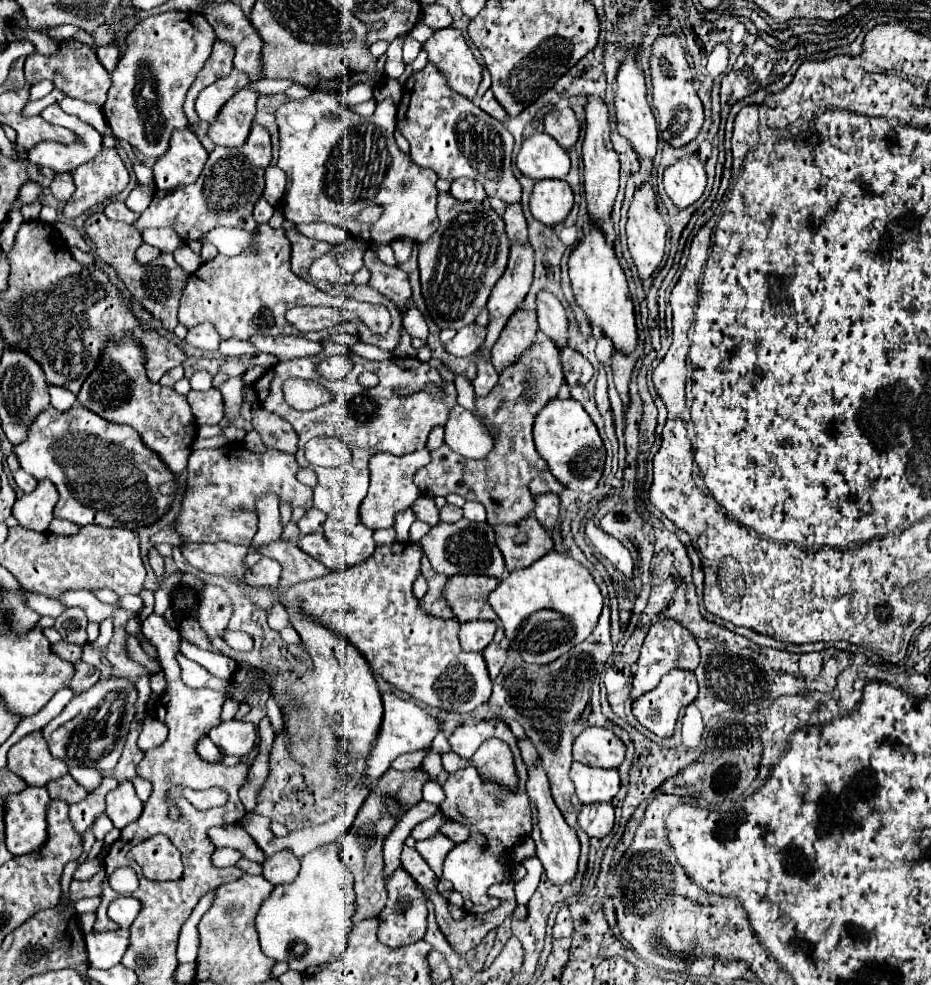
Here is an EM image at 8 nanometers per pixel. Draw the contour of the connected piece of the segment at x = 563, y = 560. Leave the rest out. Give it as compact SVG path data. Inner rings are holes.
M548 552L532 566L510 572L508 578L504 578L496 586L496 590L490 592L488 600L504 624L506 638L510 640L510 648L520 652L520 656L530 664L548 664L548 662L560 658L562 654L570 652L570 648L574 648L576 644L584 642L596 628L598 616L602 612L602 594L592 578L592 574L574 558L568 558L558 552ZM542 610L548 610L548 630L542 624L538 624L538 618L536 618L538 612L542 612Z

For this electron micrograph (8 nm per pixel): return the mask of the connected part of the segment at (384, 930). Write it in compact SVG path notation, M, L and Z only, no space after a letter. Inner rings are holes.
M398 868L392 876L388 876L386 890L388 890L388 902L378 916L378 938L382 940L382 944L396 948L424 938L428 912L426 912L426 894L422 892L422 888L418 888L418 882L410 880L408 872Z

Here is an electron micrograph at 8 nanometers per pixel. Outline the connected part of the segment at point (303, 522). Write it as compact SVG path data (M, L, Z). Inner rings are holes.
M310 508L310 510L306 510L306 514L300 518L298 528L300 528L302 534L312 534L312 532L318 532L318 530L322 528L324 520L326 520L326 514L324 514L324 512L320 512L318 508Z

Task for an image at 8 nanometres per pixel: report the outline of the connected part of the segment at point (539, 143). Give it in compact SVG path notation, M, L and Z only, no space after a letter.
M542 132L524 140L516 156L516 166L534 180L564 178L570 172L570 158L550 134Z

